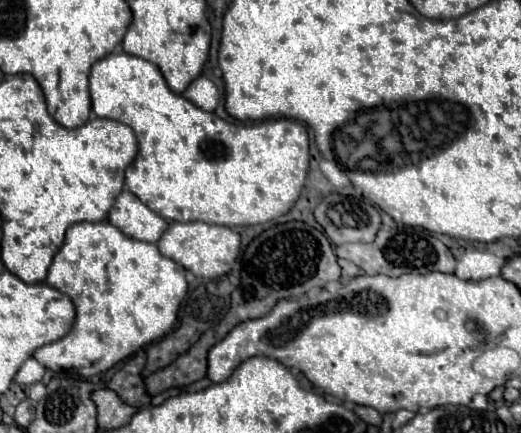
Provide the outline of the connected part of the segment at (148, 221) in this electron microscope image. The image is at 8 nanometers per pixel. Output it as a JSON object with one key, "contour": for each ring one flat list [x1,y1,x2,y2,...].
{"contour":[[126,189,116,197,108,219,114,223,114,227,122,227,126,235,150,243,156,243,168,229,168,221,164,217,148,209,134,193]]}

